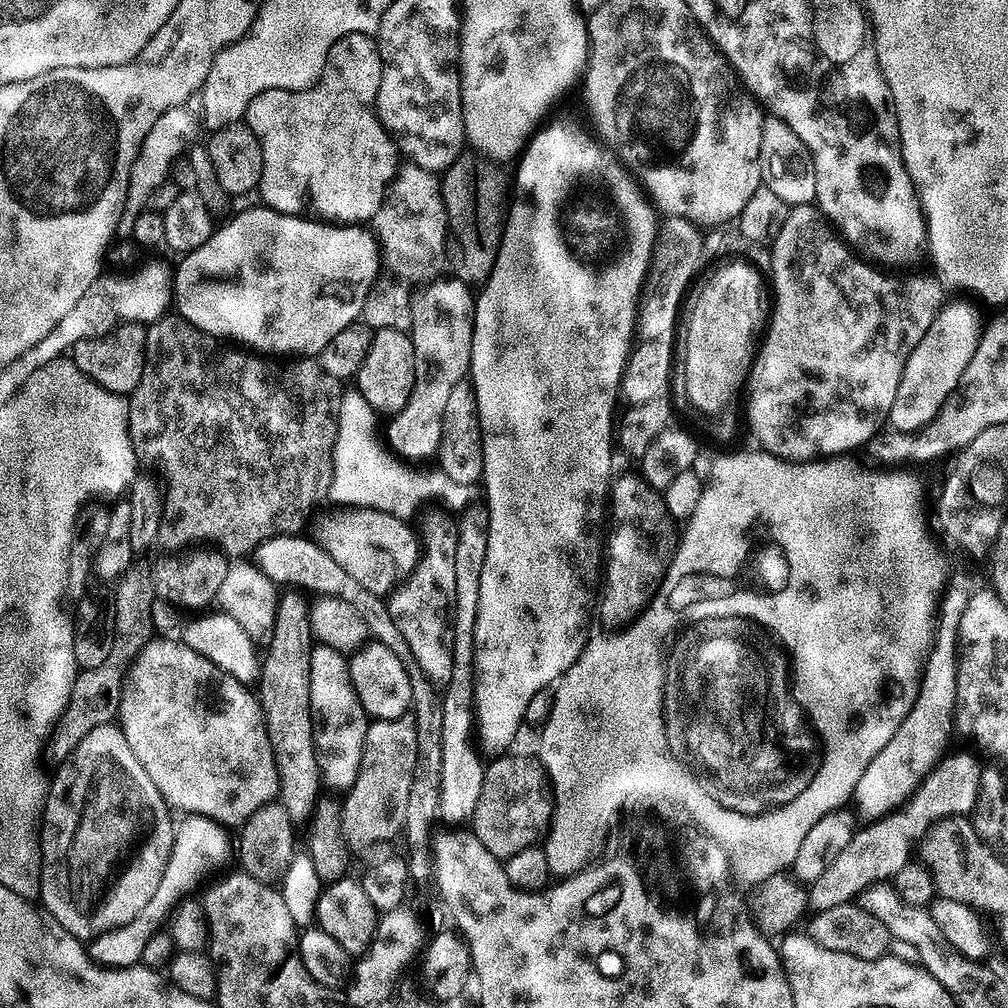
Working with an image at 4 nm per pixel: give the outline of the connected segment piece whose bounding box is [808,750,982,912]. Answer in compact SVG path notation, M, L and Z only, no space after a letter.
M949 751L929 770L908 800L895 811L879 820L865 823L855 832L842 854L822 870L817 880L808 888L808 903L816 912L830 910L830 906L855 901L860 893L872 884L891 881L913 859L912 851L917 851L924 837L936 827L940 820L952 816L967 817L975 809L980 793L982 763L968 752Z

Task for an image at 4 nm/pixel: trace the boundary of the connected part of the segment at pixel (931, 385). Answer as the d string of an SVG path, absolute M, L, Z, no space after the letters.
M945 303L937 320L922 334L922 342L906 358L894 406L890 406L887 423L897 432L919 434L942 410L946 398L958 386L970 358L980 341L977 316L964 304Z

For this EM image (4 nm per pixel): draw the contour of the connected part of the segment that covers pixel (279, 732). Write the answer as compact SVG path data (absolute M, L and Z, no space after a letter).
M284 590L279 593L279 598L278 610L274 614L274 638L270 638L262 656L258 699L264 710L264 725L270 746L274 750L274 762L280 779L278 802L286 814L290 814L292 821L304 822L311 817L316 801L322 794L310 710L310 654L314 647L314 612L313 609L308 609L309 597L303 591Z

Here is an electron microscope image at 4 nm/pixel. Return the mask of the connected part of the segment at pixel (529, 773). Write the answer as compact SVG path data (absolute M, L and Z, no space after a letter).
M500 754L497 760L487 761L482 794L478 794L478 806L474 806L470 821L472 835L501 862L518 854L518 850L533 847L545 835L552 817L546 777L539 763L508 755L512 754Z

